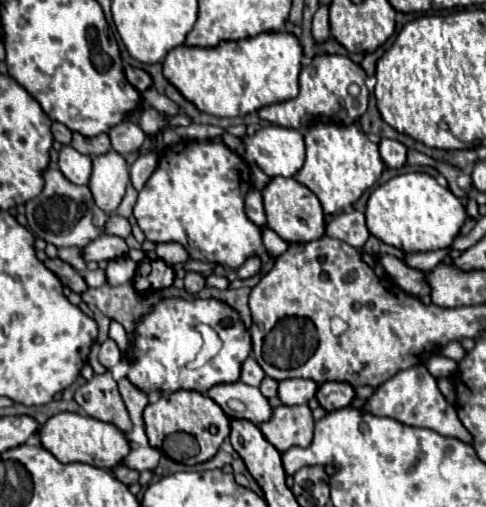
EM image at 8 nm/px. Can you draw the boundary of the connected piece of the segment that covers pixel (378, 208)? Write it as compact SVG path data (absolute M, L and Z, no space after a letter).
M428 173L396 175L384 185L376 187L366 205L368 231L380 241L400 247L406 253L434 251L450 247L466 221L466 209L460 199Z

